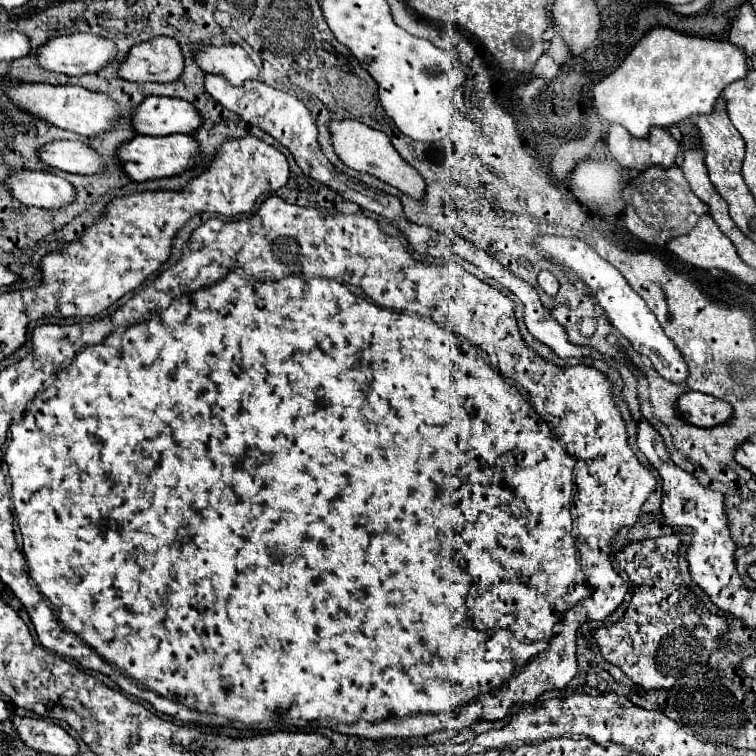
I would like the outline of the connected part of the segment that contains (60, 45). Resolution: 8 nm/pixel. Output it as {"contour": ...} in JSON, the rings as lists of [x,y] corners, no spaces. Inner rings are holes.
{"contour":[[[90,33],[56,35],[38,47],[36,57],[38,65],[42,65],[46,71],[86,75],[96,73],[106,63],[110,63],[116,57],[116,47],[110,39]]]}

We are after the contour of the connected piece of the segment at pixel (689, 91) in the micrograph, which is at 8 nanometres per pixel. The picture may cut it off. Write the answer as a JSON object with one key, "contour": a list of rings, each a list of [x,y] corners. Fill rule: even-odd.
{"contour":[[[654,27],[634,45],[614,73],[594,85],[592,97],[604,121],[626,127],[634,137],[648,137],[650,127],[670,127],[690,115],[712,113],[722,89],[746,75],[744,49],[726,41]]]}

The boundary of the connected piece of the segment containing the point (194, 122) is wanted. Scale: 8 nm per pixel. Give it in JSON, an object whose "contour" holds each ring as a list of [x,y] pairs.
{"contour":[[[146,97],[132,113],[134,131],[140,135],[172,135],[192,133],[202,119],[194,105],[174,97]]]}

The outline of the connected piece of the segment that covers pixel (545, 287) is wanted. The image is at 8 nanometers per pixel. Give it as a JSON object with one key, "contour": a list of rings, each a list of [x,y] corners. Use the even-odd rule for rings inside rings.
{"contour":[[[540,271],[540,275],[538,275],[538,285],[540,285],[540,289],[542,289],[546,295],[556,297],[556,293],[558,293],[558,281],[556,281],[556,277],[554,277],[550,271]]]}

